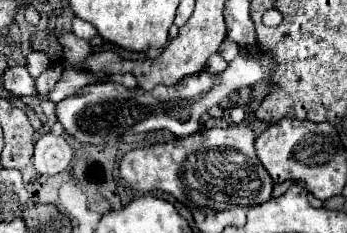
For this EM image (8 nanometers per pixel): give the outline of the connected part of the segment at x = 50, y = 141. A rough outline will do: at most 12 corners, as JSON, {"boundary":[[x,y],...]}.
{"boundary":[[59,133],[35,143],[33,165],[39,175],[67,169],[73,151]]}

